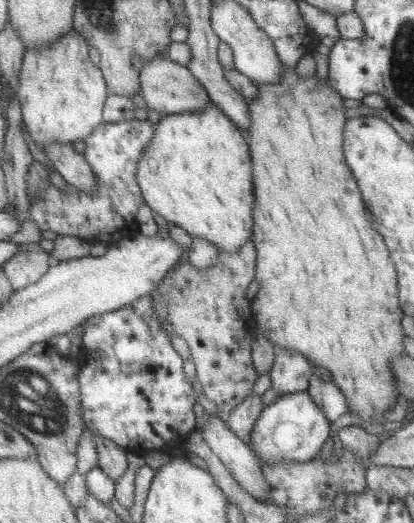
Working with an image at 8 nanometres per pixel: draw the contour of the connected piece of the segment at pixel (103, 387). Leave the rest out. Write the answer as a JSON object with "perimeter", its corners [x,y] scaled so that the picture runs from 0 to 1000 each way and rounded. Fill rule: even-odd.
{"perimeter":[[[324,581],[271,598],[234,602],[200,623],[208,698],[196,704],[193,725],[210,820],[227,832],[280,843],[314,868],[444,860],[457,834],[481,820],[478,797],[469,786],[481,755],[444,706],[452,686],[425,671],[411,633],[391,625],[367,600],[357,606],[333,602]]]}

